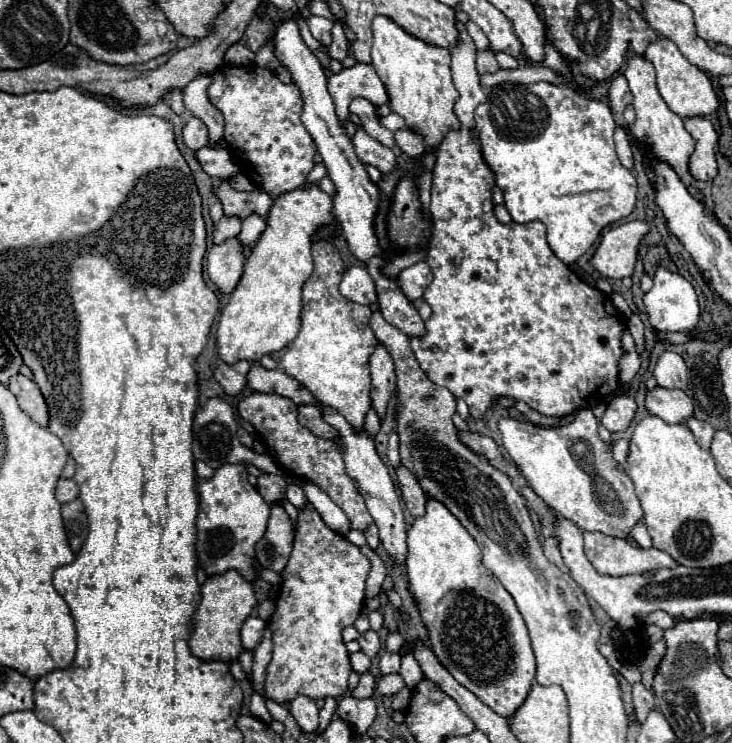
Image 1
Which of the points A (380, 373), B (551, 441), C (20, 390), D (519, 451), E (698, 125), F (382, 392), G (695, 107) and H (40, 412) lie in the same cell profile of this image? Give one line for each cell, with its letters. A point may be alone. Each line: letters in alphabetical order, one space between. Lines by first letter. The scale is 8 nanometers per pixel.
A F
B D
C H
E
G

